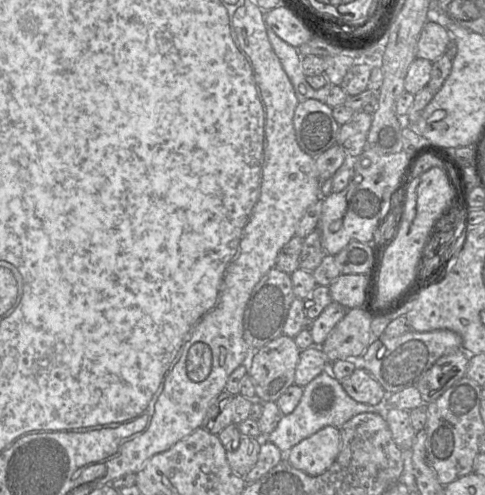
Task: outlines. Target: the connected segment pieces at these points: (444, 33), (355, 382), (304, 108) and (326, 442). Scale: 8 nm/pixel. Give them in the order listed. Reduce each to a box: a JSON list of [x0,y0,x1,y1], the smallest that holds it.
[[417,21,450,62],[341,368,387,405],[294,99,339,158],[285,426,340,476]]

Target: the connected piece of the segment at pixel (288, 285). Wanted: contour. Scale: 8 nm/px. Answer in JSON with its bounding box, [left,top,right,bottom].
[243,266,295,352]

